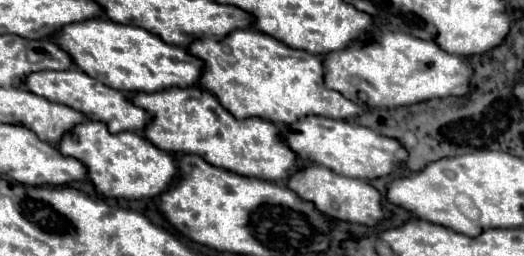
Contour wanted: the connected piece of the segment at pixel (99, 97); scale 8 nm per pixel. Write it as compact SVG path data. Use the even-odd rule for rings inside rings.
M72 67L68 71L38 71L38 73L30 73L30 75L24 77L22 83L34 95L40 95L40 97L44 97L44 99L48 99L52 103L68 105L68 107L80 111L90 121L106 123L112 133L142 131L144 125L150 121L150 115L144 109L132 105L122 91L106 87L102 81L88 77L86 73L82 73L76 67Z

